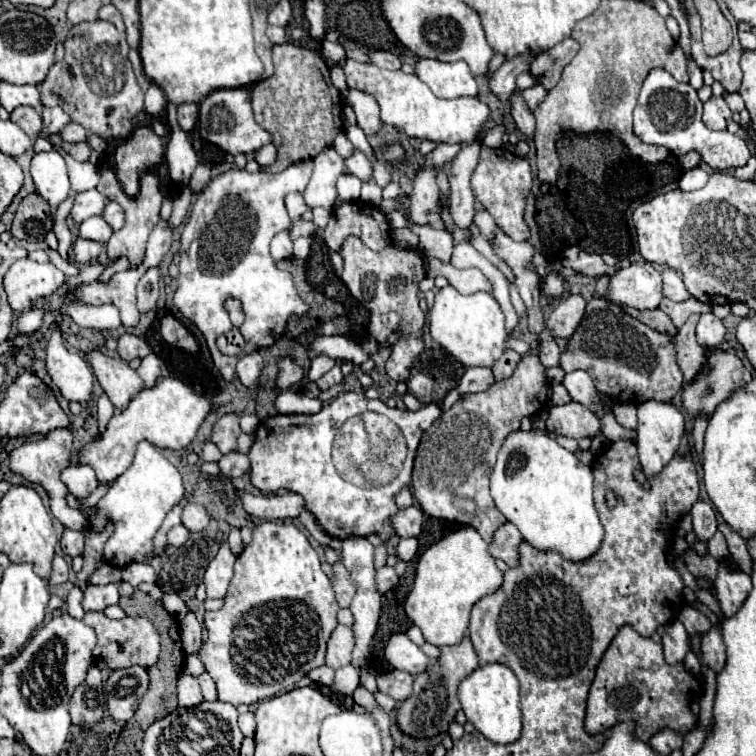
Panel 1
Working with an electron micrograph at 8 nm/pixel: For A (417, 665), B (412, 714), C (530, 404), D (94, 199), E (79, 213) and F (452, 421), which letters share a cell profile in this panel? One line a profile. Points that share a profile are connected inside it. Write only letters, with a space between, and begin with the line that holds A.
A
B
C F
D E

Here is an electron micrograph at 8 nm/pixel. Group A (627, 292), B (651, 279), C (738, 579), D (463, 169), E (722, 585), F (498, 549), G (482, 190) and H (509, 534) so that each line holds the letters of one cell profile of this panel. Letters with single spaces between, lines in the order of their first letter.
A B
C E
D
F H
G

